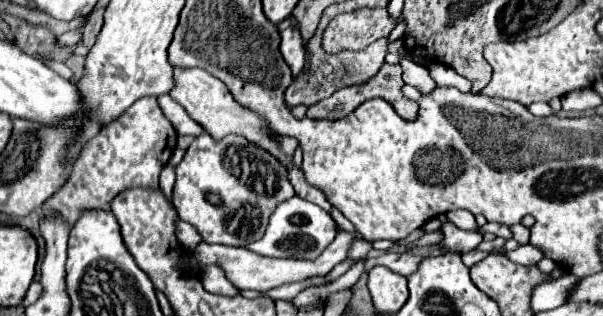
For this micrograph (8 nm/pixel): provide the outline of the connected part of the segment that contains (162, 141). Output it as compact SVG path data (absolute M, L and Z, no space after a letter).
M143 96L133 106L127 108L123 118L115 120L103 128L95 138L91 138L81 154L79 162L73 166L73 174L67 184L41 208L41 218L61 216L69 226L73 226L87 210L111 212L111 202L115 196L129 188L159 190L159 174L169 162L177 144L177 132L169 118L157 104L155 96Z

